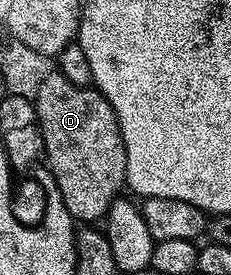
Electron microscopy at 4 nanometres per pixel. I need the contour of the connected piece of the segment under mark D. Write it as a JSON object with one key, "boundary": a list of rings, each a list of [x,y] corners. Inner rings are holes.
{"boundary":[[[53,70],[48,73],[46,82],[38,89],[34,97],[38,122],[44,139],[43,159],[48,160],[48,168],[52,171],[52,180],[55,191],[59,193],[66,210],[76,222],[100,222],[107,217],[108,208],[121,195],[126,181],[126,150],[122,142],[122,134],[118,126],[118,118],[106,102],[106,98],[95,87],[74,86],[59,71]]]}

